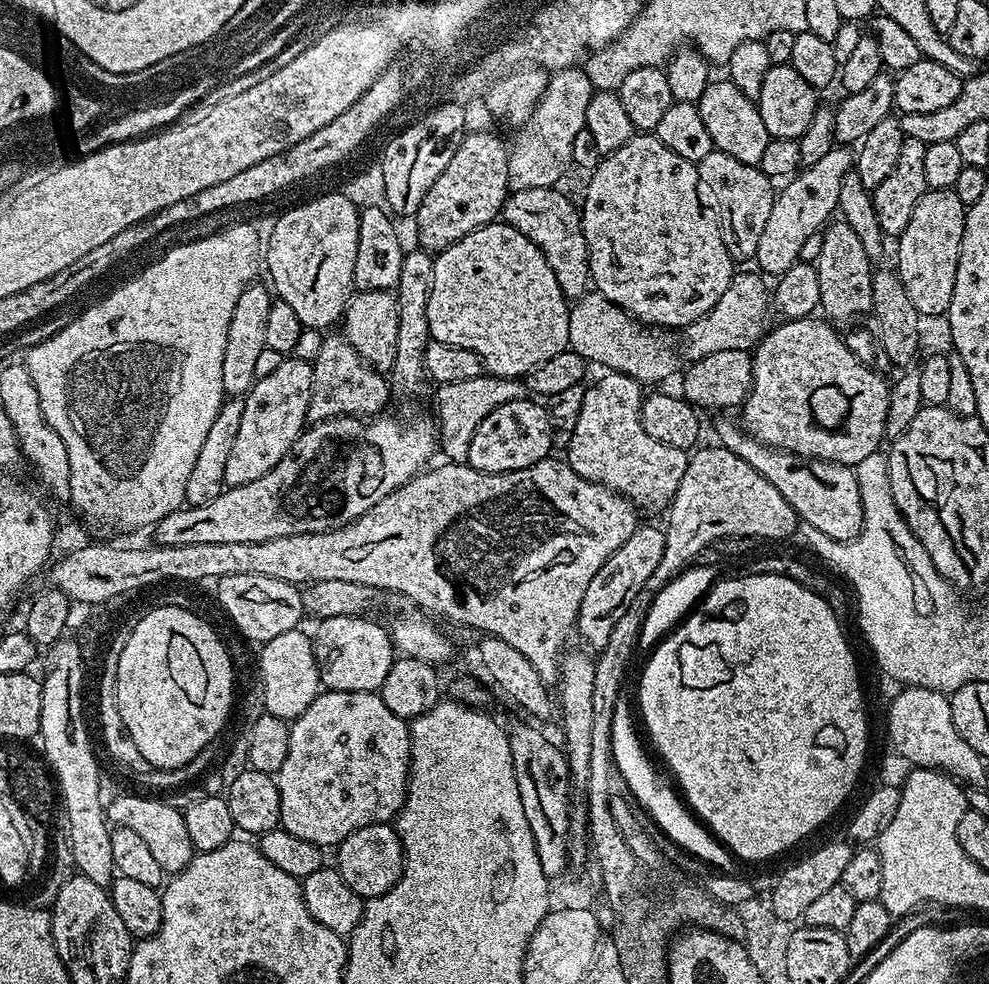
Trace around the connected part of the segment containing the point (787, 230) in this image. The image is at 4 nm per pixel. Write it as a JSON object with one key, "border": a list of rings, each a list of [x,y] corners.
{"border":[[[834,146],[830,154],[825,154],[819,162],[801,167],[785,183],[789,184],[777,191],[776,201],[770,209],[770,218],[762,229],[762,239],[758,241],[758,250],[754,257],[754,264],[757,264],[755,267],[761,273],[769,272],[772,278],[779,278],[786,270],[790,270],[790,266],[797,264],[802,254],[802,245],[810,239],[810,234],[821,231],[833,219],[838,209],[842,178],[846,178],[846,174],[853,171],[853,168],[853,149],[848,146]]]}

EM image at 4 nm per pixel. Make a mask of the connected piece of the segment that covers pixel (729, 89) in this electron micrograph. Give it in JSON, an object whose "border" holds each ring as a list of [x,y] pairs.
{"border":[[[727,78],[713,79],[702,90],[700,100],[695,102],[698,114],[702,114],[702,122],[710,133],[710,142],[715,151],[730,154],[730,158],[738,158],[738,162],[759,165],[762,153],[770,139],[766,125],[762,122],[762,114],[756,108],[756,101],[746,98],[734,82]]]}

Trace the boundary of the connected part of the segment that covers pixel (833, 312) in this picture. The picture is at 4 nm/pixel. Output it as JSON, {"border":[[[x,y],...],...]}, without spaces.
{"border":[[[842,218],[833,219],[831,223],[829,223],[827,227],[823,229],[823,233],[824,237],[822,238],[822,254],[818,254],[818,258],[816,259],[816,261],[814,261],[816,266],[816,273],[818,274],[818,286],[820,289],[822,289],[822,294],[820,295],[819,311],[823,313],[823,315],[827,317],[827,319],[831,321],[833,325],[841,326],[840,324],[846,324],[845,326],[848,326],[851,325],[853,322],[856,322],[856,321],[851,322],[851,320],[856,320],[859,318],[859,316],[867,317],[869,313],[871,313],[872,299],[874,298],[874,286],[872,285],[874,260],[873,257],[868,256],[866,254],[866,246],[862,246],[862,241],[858,239],[858,234],[854,234],[854,230],[851,228],[851,226],[849,226],[849,224],[846,221],[844,221],[844,219]]]}

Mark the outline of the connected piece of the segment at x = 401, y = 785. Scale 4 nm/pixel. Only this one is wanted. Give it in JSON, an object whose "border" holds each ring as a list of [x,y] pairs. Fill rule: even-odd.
{"border":[[[321,691],[319,696],[302,710],[300,717],[290,724],[290,750],[286,754],[286,762],[276,773],[274,779],[278,786],[278,798],[280,799],[279,827],[285,828],[294,838],[306,838],[306,842],[321,846],[335,846],[341,844],[346,837],[354,834],[354,830],[362,830],[362,826],[371,824],[386,824],[395,821],[399,811],[404,807],[404,799],[408,793],[408,774],[412,763],[412,729],[409,721],[398,718],[382,702],[380,695],[374,692],[330,692]]]}

